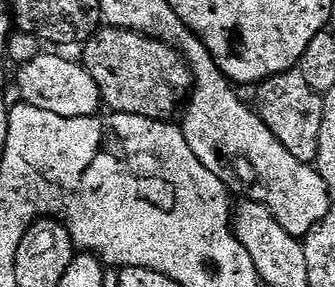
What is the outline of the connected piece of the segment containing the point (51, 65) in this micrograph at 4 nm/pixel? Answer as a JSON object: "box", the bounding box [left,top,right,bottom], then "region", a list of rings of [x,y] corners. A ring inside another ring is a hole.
{"box":[16,52,102,118],"region":[[[41,52],[30,64],[19,67],[16,74],[16,90],[19,101],[30,104],[34,108],[43,108],[46,112],[54,112],[54,116],[67,118],[91,118],[102,110],[100,89],[94,84],[94,76],[79,61],[71,62],[63,58],[63,53]]]}

